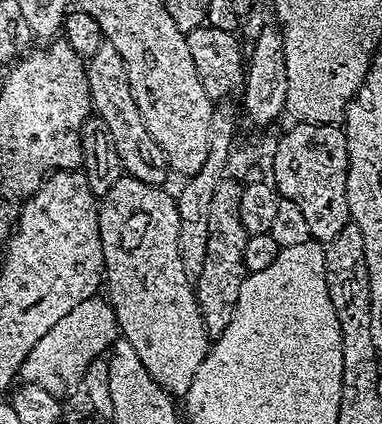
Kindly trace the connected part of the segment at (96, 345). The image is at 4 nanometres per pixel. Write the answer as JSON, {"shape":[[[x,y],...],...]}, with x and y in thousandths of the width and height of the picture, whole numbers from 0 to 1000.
{"shape":[[[251,696],[228,710],[186,719],[181,743],[149,752],[149,762],[139,762],[139,771],[118,790],[118,800],[107,800],[97,818],[86,818],[79,837],[86,847],[86,884],[134,899],[144,899],[154,884],[175,894],[191,880],[191,866],[207,866],[209,875],[225,882],[238,870],[236,861],[259,840],[267,844],[312,792],[312,764],[288,708]]]}

